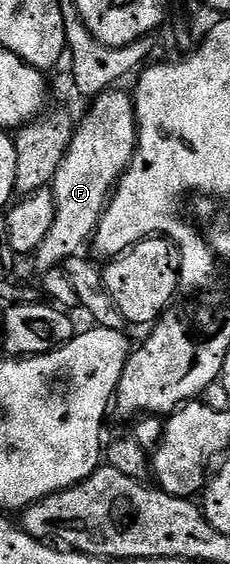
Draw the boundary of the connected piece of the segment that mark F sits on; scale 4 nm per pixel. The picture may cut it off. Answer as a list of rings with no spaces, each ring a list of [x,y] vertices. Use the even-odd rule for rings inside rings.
[[[121,89],[104,91],[92,100],[89,116],[82,123],[80,120],[79,129],[74,130],[69,152],[59,165],[59,173],[55,173],[51,184],[55,221],[51,221],[51,233],[35,252],[42,272],[60,268],[65,260],[82,254],[81,246],[92,240],[117,182],[133,161],[137,151],[137,107],[128,90],[117,90]]]

